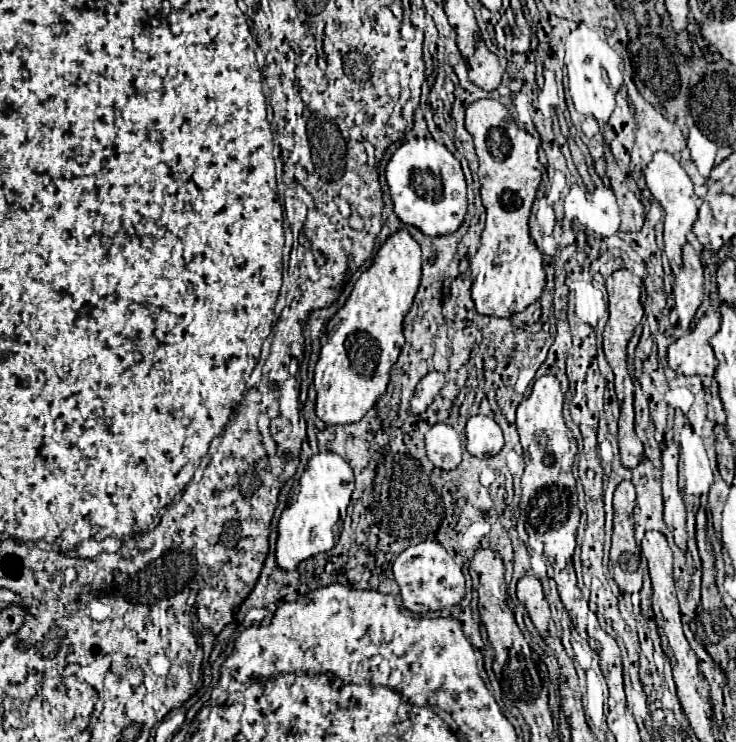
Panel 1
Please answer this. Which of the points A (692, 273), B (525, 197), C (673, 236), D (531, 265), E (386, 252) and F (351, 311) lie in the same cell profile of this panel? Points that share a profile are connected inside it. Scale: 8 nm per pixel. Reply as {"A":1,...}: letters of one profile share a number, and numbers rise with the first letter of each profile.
{"A":1,"B":2,"C":3,"D":2,"E":4,"F":4}

